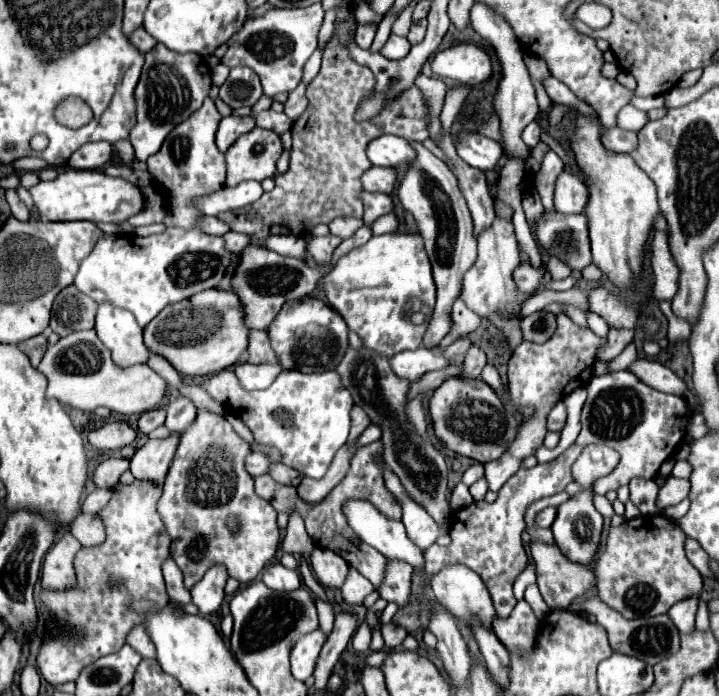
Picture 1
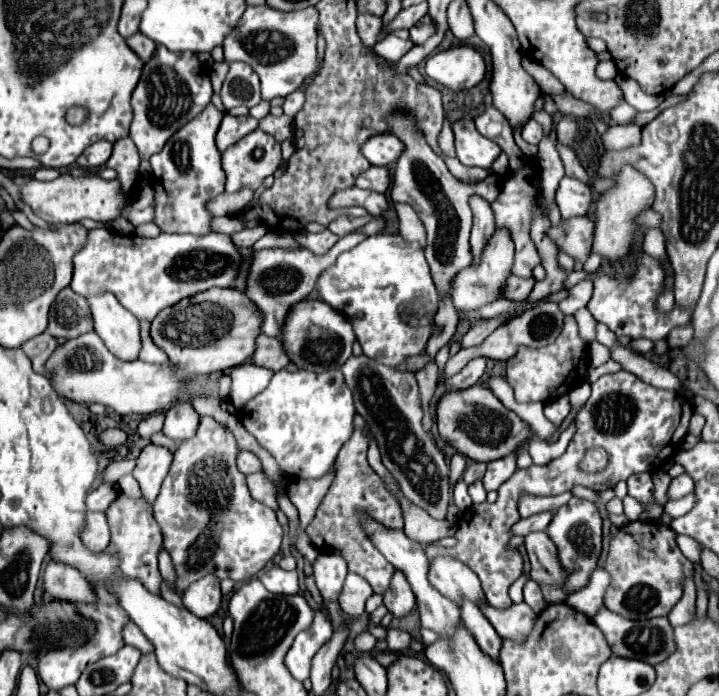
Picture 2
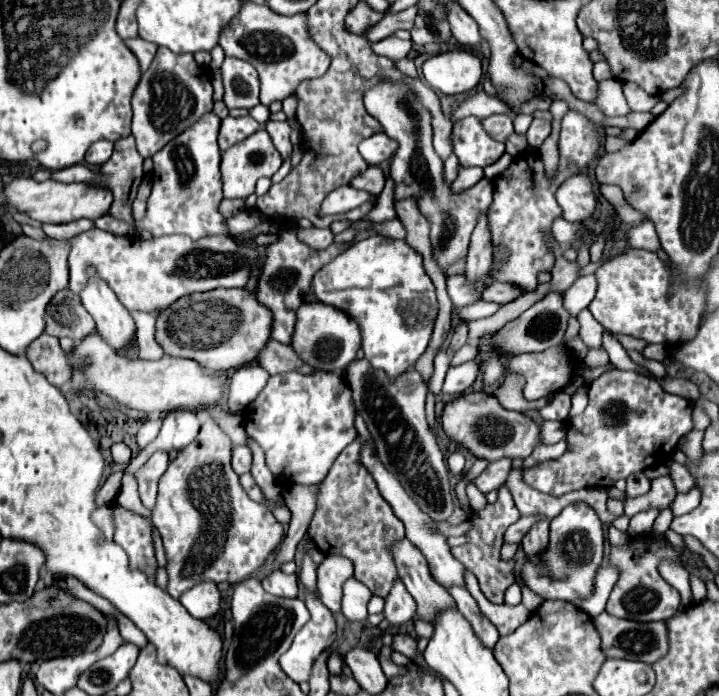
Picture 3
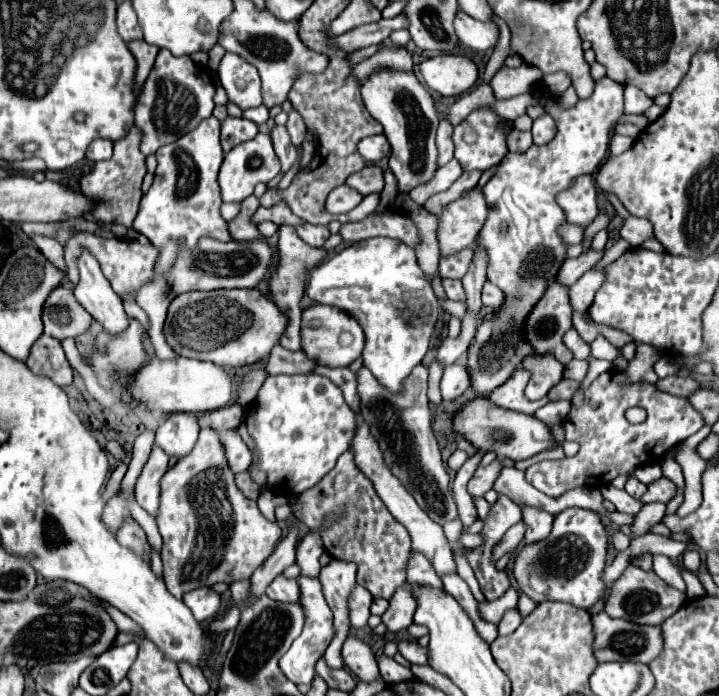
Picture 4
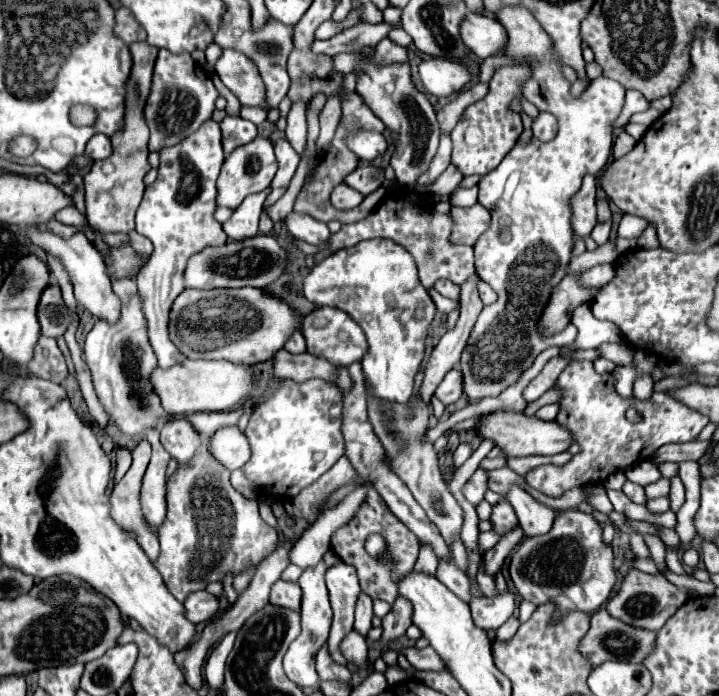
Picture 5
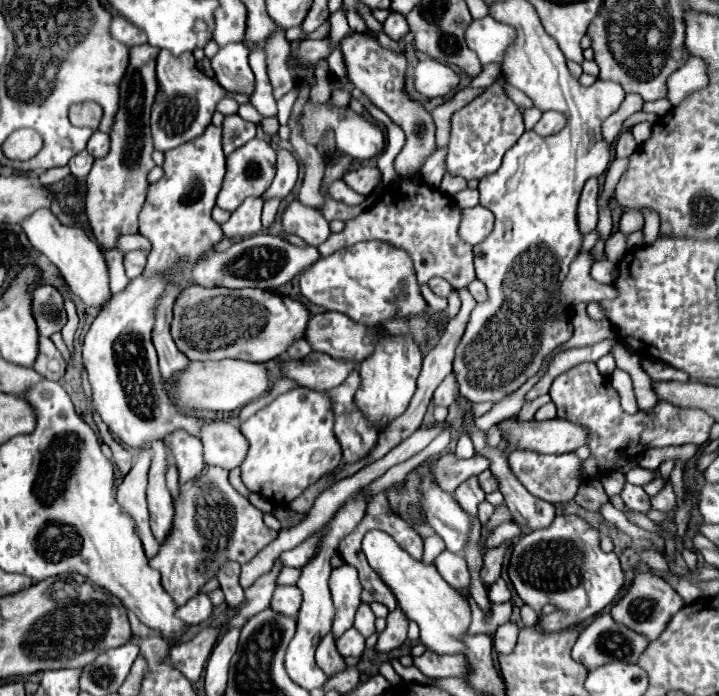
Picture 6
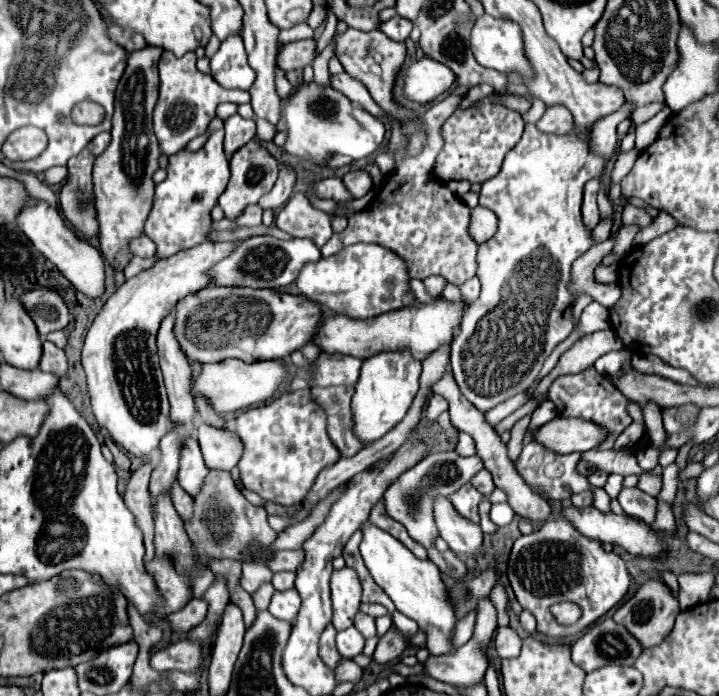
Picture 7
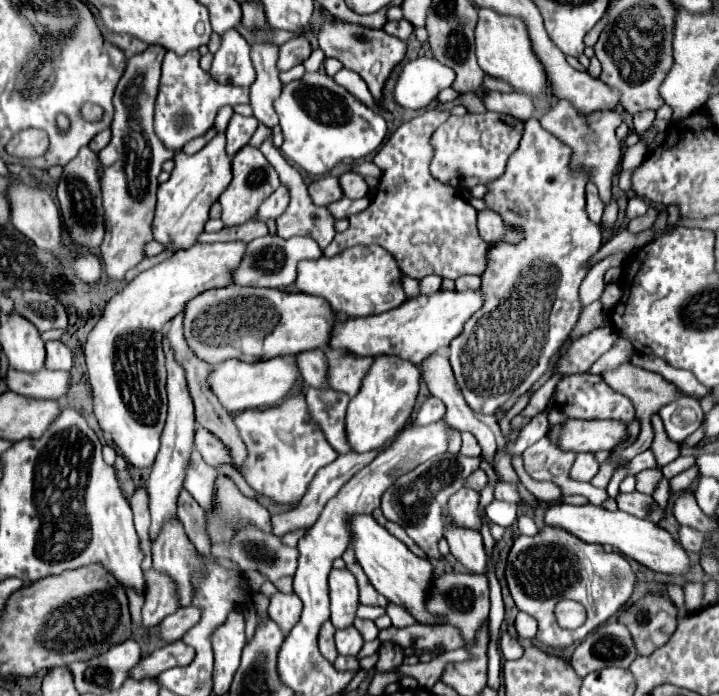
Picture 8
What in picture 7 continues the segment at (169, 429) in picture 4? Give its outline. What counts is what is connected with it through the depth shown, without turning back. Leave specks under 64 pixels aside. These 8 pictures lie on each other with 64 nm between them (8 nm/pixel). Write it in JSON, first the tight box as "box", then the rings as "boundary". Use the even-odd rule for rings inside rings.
{"box":[178,438,210,496],"boundary":[[[196,438],[186,440],[184,442],[184,450],[182,450],[182,458],[180,458],[180,474],[178,474],[180,486],[190,496],[198,496],[200,488],[204,486],[204,480],[206,480],[208,472],[210,470],[202,460],[202,454],[200,454]]]}

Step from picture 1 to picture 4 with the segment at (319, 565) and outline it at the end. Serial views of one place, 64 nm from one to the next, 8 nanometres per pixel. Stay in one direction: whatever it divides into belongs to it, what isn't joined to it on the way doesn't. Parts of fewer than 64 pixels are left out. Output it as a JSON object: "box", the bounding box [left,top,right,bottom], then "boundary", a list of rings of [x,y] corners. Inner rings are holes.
{"box":[320,560,356,668],"boundary":[[[332,560],[320,570],[320,582],[324,588],[324,598],[334,612],[334,638],[324,652],[324,660],[332,668],[342,668],[342,644],[350,632],[350,612],[348,596],[356,586],[356,564],[344,560]]]}

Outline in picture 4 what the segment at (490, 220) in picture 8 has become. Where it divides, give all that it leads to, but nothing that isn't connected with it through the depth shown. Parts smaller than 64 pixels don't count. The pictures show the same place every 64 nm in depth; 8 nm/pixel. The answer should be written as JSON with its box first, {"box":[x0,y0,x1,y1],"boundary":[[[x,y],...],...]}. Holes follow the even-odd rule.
{"box":[438,186,488,256],"boundary":[[[480,186],[474,188],[468,198],[448,204],[440,214],[438,226],[440,254],[448,256],[462,248],[474,248],[476,236],[484,228],[486,216],[488,214]]]}

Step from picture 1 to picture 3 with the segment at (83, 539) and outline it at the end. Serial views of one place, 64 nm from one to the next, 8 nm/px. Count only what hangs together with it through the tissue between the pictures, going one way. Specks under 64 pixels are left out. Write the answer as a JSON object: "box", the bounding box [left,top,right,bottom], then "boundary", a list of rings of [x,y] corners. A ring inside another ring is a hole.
{"box":[92,506,114,538],"boundary":[[[102,506],[102,508],[98,508],[98,510],[92,514],[92,520],[94,520],[96,526],[104,532],[106,538],[112,538],[112,534],[114,534],[112,512],[114,512],[114,506]]]}

